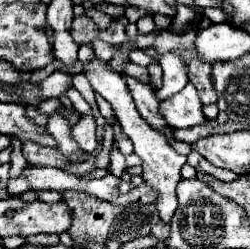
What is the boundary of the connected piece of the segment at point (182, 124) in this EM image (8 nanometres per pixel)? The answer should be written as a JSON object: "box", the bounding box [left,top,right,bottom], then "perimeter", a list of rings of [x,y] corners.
{"box":[160,83,206,129],"perimeter":[[[186,83],[186,87],[180,93],[172,95],[170,99],[160,101],[160,113],[174,129],[186,129],[206,121],[202,101],[192,83]]]}

